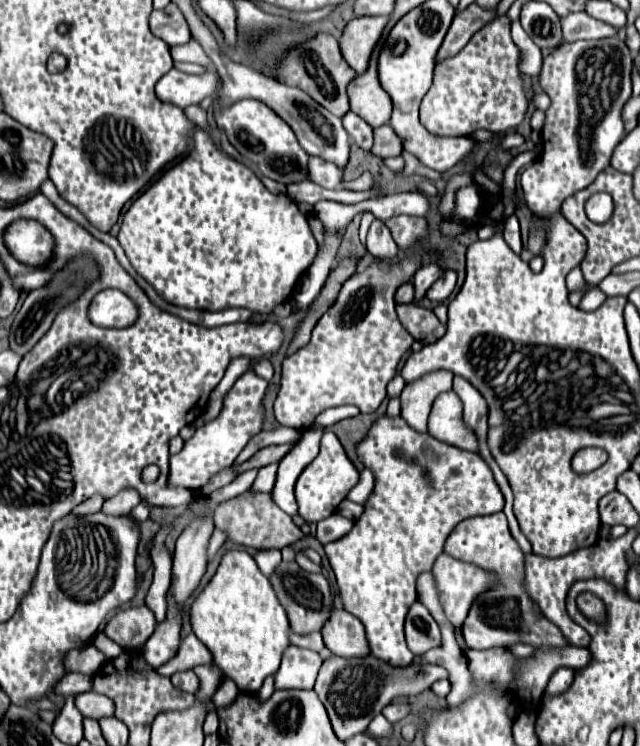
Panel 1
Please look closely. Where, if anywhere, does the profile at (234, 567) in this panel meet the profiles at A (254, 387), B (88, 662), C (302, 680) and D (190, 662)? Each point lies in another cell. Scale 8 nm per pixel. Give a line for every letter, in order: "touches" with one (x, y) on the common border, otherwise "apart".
A: apart
B: apart
C: touches (281, 659)
D: touches (204, 645)

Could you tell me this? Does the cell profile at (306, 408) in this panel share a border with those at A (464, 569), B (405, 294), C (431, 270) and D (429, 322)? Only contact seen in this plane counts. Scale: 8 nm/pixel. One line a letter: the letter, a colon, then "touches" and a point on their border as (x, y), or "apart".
A: apart
B: touches (397, 289)
C: touches (414, 272)
D: touches (403, 324)

